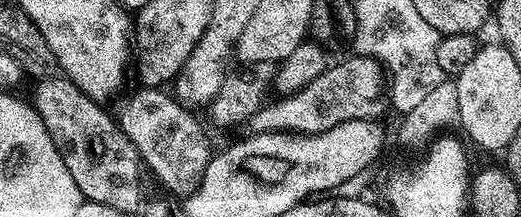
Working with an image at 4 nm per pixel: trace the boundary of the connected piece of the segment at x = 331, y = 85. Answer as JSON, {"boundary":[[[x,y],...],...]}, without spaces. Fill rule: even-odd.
{"boundary":[[[349,54],[346,60],[330,63],[329,69],[323,74],[319,74],[319,78],[315,78],[305,88],[299,89],[297,92],[290,92],[282,95],[281,100],[266,103],[264,108],[260,108],[251,121],[252,131],[254,133],[266,132],[287,132],[292,134],[300,134],[303,136],[313,136],[317,132],[326,132],[335,126],[339,126],[343,122],[351,122],[352,120],[367,120],[370,118],[380,117],[381,99],[384,101],[387,96],[387,73],[381,63],[373,60],[369,56],[358,56]]]}

